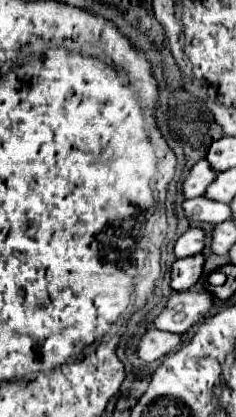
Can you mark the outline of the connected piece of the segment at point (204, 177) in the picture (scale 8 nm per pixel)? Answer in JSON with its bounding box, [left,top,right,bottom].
[182,159,216,199]

